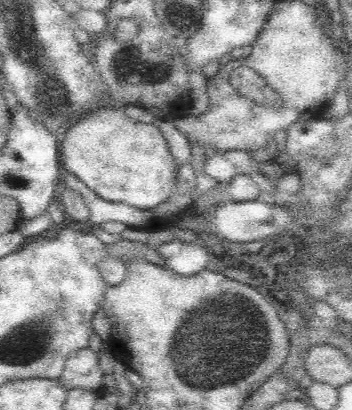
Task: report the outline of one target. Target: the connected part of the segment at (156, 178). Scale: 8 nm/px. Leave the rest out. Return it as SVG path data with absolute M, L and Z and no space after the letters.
M109 102L89 110L63 130L61 140L67 174L77 176L105 202L121 202L145 212L157 208L175 192L179 164L173 160L167 140L157 126L129 118L123 106Z

